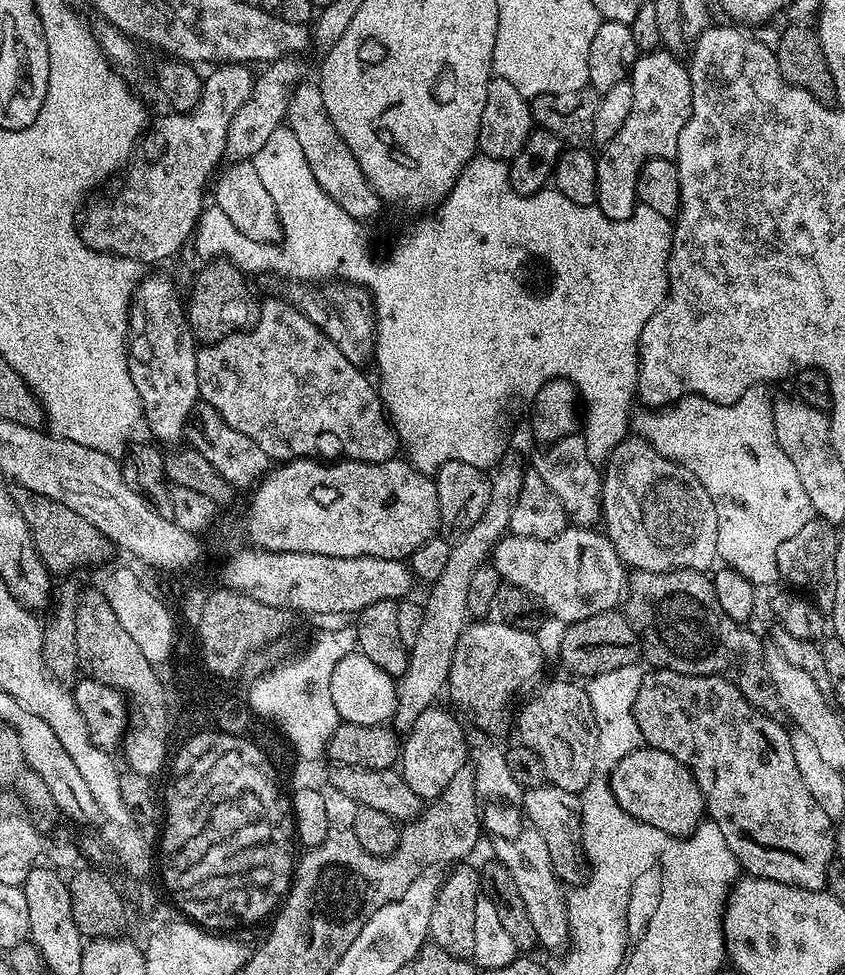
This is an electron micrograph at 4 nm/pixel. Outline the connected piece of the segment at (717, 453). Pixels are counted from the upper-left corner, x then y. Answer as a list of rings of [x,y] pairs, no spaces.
[[[760,392],[748,396],[748,404],[740,404],[740,420],[732,420],[732,416],[724,412],[724,404],[715,404],[713,400],[698,396],[685,396],[684,399],[675,401],[669,407],[672,409],[661,416],[642,417],[638,429],[639,435],[657,451],[690,470],[690,474],[694,474],[694,478],[706,486],[706,494],[710,494],[714,510],[718,514],[717,557],[727,567],[738,570],[757,586],[777,582],[779,570],[775,559],[778,546],[787,539],[794,538],[814,516],[806,489],[775,437],[775,418],[768,420],[768,413],[773,409],[764,400],[765,397]]]

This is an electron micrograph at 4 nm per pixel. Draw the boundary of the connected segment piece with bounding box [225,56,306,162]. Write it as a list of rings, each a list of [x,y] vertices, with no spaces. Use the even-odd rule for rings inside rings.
[[[284,56],[280,59],[277,59],[273,61],[272,63],[269,63],[263,70],[265,70],[261,75],[260,73],[255,77],[255,80],[253,81],[252,85],[252,94],[251,98],[246,101],[246,103],[243,104],[242,107],[239,108],[238,112],[234,116],[234,121],[230,124],[230,130],[227,131],[227,146],[225,148],[225,155],[234,162],[246,162],[252,159],[253,156],[256,156],[258,150],[262,150],[262,146],[266,144],[266,141],[268,138],[270,138],[270,135],[273,134],[274,130],[280,128],[283,125],[283,122],[285,121],[285,118],[287,117],[288,113],[288,101],[291,99],[291,91],[290,86],[294,86],[298,84],[305,76],[303,76],[306,72],[305,66],[298,60],[294,59],[294,56]]]

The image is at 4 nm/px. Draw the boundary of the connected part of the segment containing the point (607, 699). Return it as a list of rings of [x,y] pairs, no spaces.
[[[635,663],[622,666],[618,670],[606,670],[591,677],[586,684],[590,706],[596,719],[596,751],[601,757],[609,756],[609,761],[612,762],[637,751],[644,744],[638,722],[634,718],[634,702],[638,698],[638,690],[645,673],[645,669],[640,667],[639,663]]]

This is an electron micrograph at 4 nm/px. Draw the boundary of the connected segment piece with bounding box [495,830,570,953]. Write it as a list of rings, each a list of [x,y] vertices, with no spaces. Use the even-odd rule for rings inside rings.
[[[528,830],[522,838],[514,840],[497,839],[495,859],[510,870],[510,878],[518,885],[518,894],[522,894],[522,902],[526,902],[526,914],[530,914],[530,922],[534,925],[537,945],[542,949],[559,953],[570,944],[568,931],[568,906],[565,897],[560,897],[561,881],[558,879],[552,859],[548,853],[546,842]],[[560,948],[560,949],[559,949]]]

